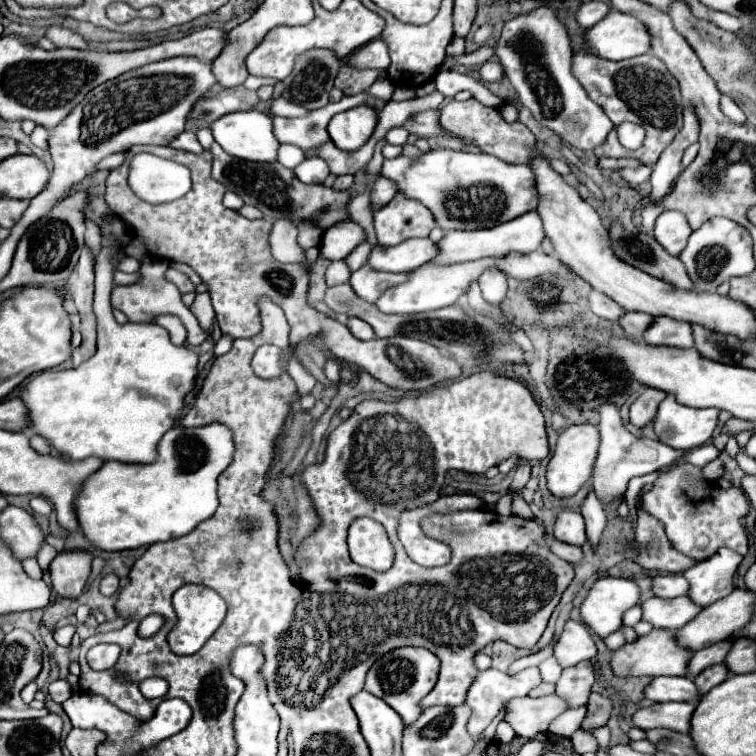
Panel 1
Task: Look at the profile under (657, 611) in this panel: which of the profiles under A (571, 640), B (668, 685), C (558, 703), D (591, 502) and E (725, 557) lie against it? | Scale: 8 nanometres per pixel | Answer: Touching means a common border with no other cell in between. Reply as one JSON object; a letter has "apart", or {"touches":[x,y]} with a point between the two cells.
{"A":"apart","B":"apart","C":"apart","D":"apart","E":{"touches":[694,602]}}

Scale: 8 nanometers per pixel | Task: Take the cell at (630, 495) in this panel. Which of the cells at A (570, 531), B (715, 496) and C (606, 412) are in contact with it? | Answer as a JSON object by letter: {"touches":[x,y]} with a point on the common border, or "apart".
{"A":"apart","B":{"touches":[656,477]},"C":{"touches":[636,476]}}

